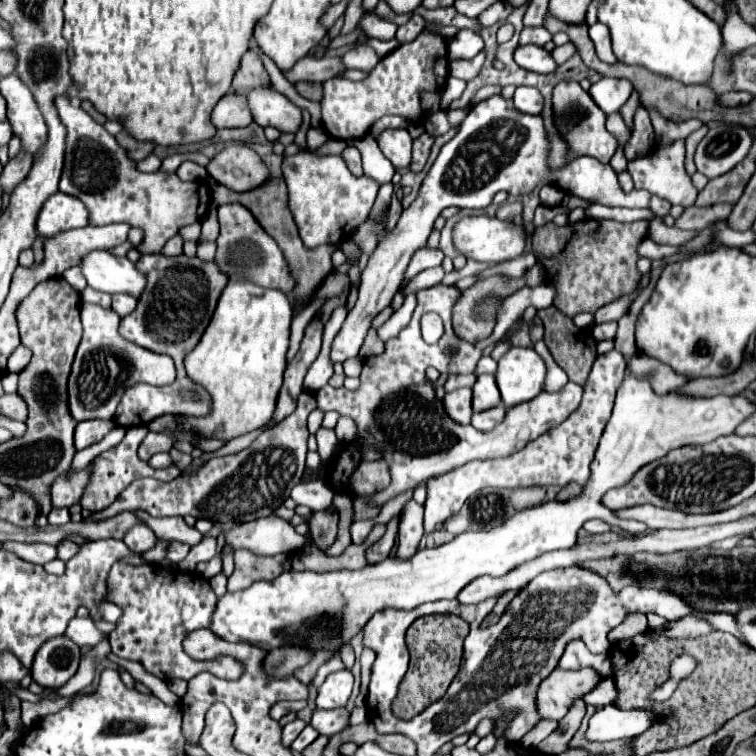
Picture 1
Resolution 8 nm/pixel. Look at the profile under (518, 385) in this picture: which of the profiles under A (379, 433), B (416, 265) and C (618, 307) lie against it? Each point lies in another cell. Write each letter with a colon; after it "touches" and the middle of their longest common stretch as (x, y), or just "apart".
A: touches (525, 400)
B: apart
C: apart

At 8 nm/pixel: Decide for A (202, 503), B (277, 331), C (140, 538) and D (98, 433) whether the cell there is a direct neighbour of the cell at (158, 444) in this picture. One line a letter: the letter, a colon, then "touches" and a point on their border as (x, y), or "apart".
A: apart
B: touches (155, 431)
C: apart
D: apart

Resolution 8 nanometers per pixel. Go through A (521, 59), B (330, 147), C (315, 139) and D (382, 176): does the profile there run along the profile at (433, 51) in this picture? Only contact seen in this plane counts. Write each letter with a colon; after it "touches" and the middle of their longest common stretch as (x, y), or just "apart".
A: apart
B: touches (338, 139)
C: touches (326, 132)
D: touches (357, 138)

